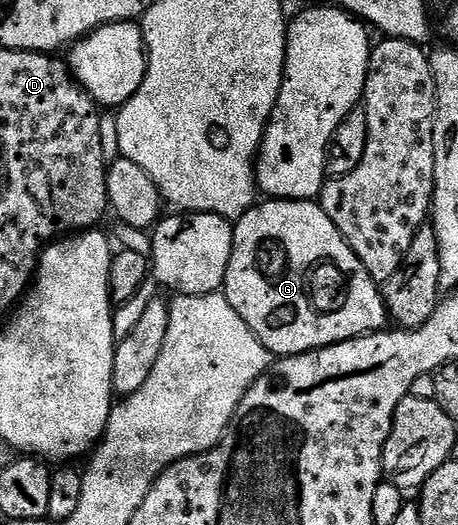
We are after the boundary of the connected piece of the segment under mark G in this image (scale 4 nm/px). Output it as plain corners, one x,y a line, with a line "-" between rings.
266,198
261,202
255,203
254,207
247,210
238,219
234,224
232,258
228,262
224,294
228,298
228,302
232,302
232,310
236,310
236,314
240,314
240,318
244,318
244,322
248,322
248,326
260,338
260,342
271,354
278,358
299,356
305,352
315,352
317,348
327,348
357,336
368,336
371,332
383,331
388,324
386,301
382,298
381,287
371,278
368,270
364,270
360,258
356,258
356,254
350,249
348,242
340,234
340,230
336,230
332,218
328,218
328,214
324,214
321,203
314,200
276,200

